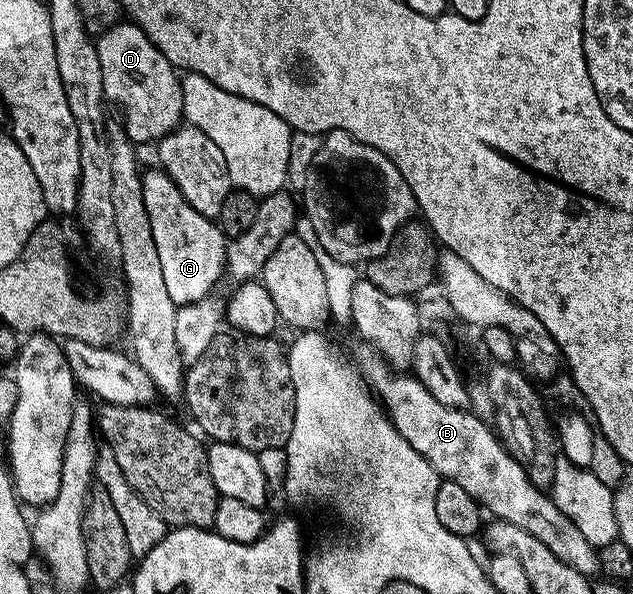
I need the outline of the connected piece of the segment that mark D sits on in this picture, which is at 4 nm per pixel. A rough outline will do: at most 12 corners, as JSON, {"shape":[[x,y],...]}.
{"shape":[[134,23],[96,41],[132,142],[181,124],[181,78]]}

